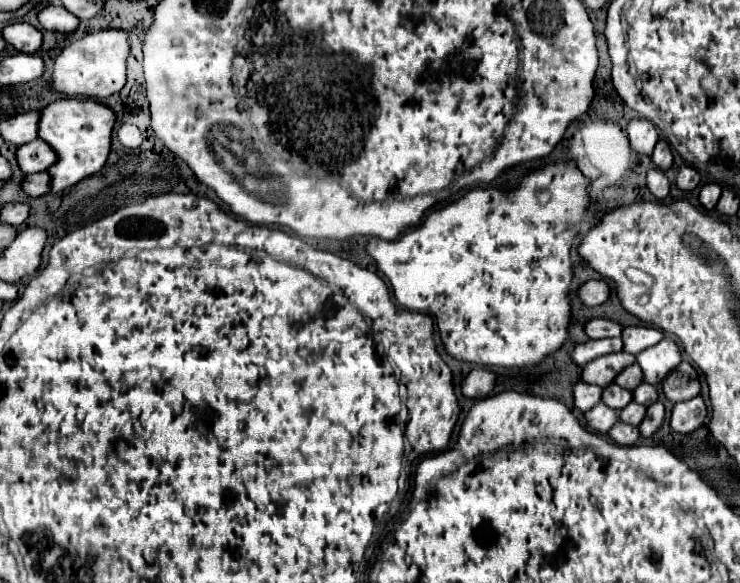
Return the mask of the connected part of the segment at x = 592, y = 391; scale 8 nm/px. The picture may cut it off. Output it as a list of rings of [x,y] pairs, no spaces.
[[[578,381],[574,385],[574,405],[584,413],[602,401],[602,389],[598,385],[588,385]]]

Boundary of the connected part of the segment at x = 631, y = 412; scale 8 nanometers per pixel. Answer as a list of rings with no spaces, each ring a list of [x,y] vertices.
[[[632,401],[618,413],[618,419],[622,419],[622,423],[628,423],[628,425],[638,425],[644,419],[644,415],[646,415],[646,407]]]

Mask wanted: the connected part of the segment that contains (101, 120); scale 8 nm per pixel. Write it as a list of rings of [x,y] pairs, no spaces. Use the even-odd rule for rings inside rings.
[[[62,97],[50,103],[40,111],[38,137],[46,141],[56,151],[56,163],[48,167],[48,175],[52,177],[52,191],[64,191],[84,177],[98,173],[106,157],[110,153],[110,135],[114,127],[114,111],[94,99],[78,99],[78,97]]]

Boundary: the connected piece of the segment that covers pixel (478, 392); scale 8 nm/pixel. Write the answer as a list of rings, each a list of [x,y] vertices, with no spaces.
[[[476,367],[462,381],[462,393],[468,399],[484,399],[492,393],[494,385],[496,385],[496,373],[492,373],[488,367]]]

